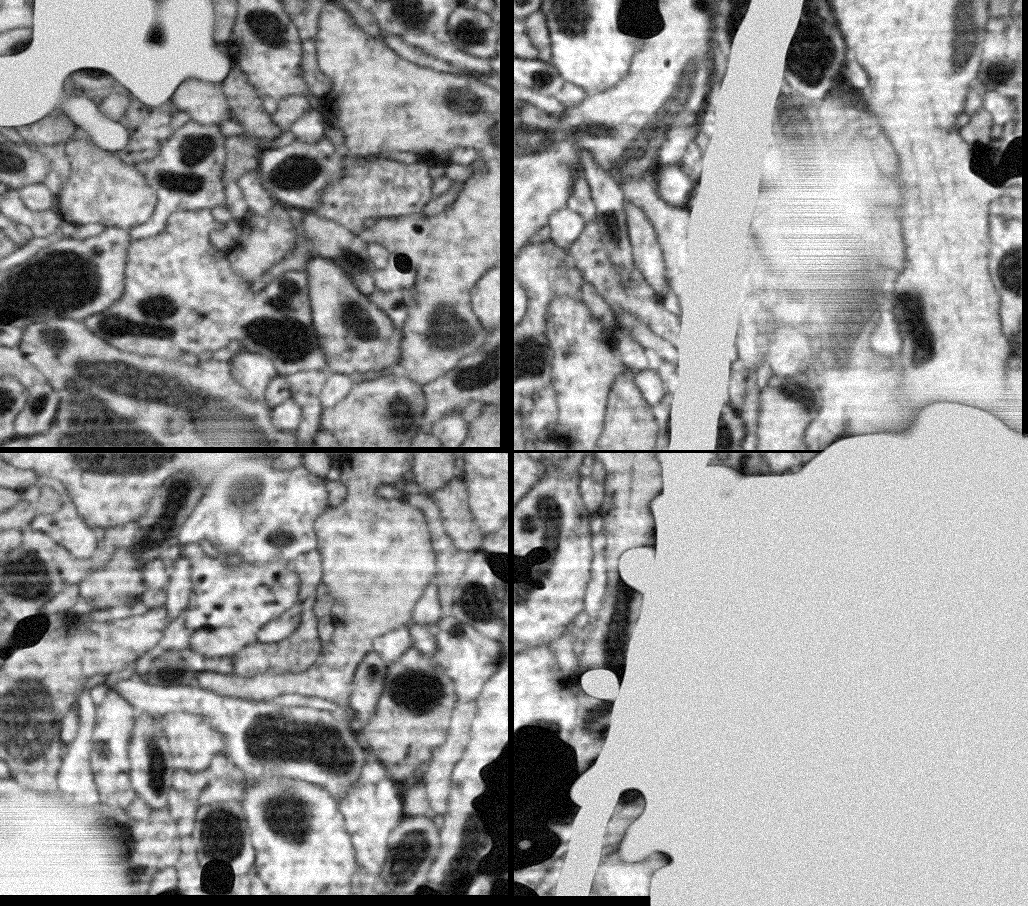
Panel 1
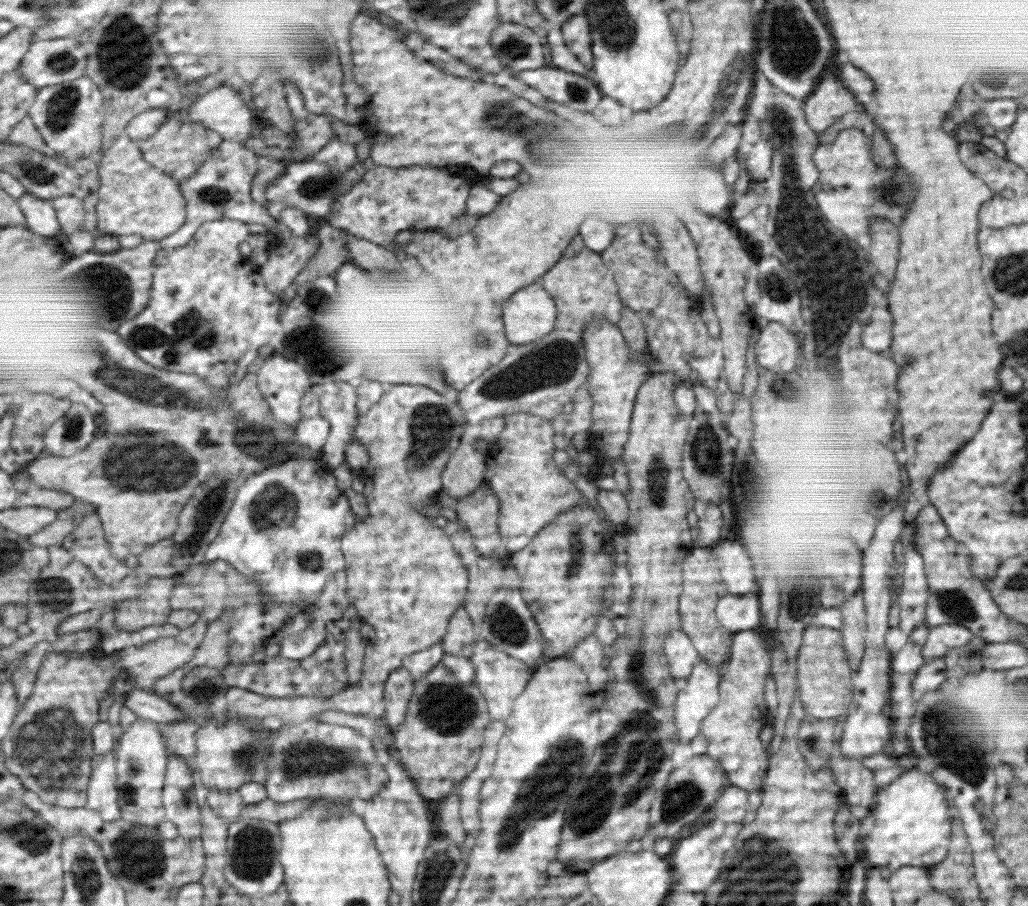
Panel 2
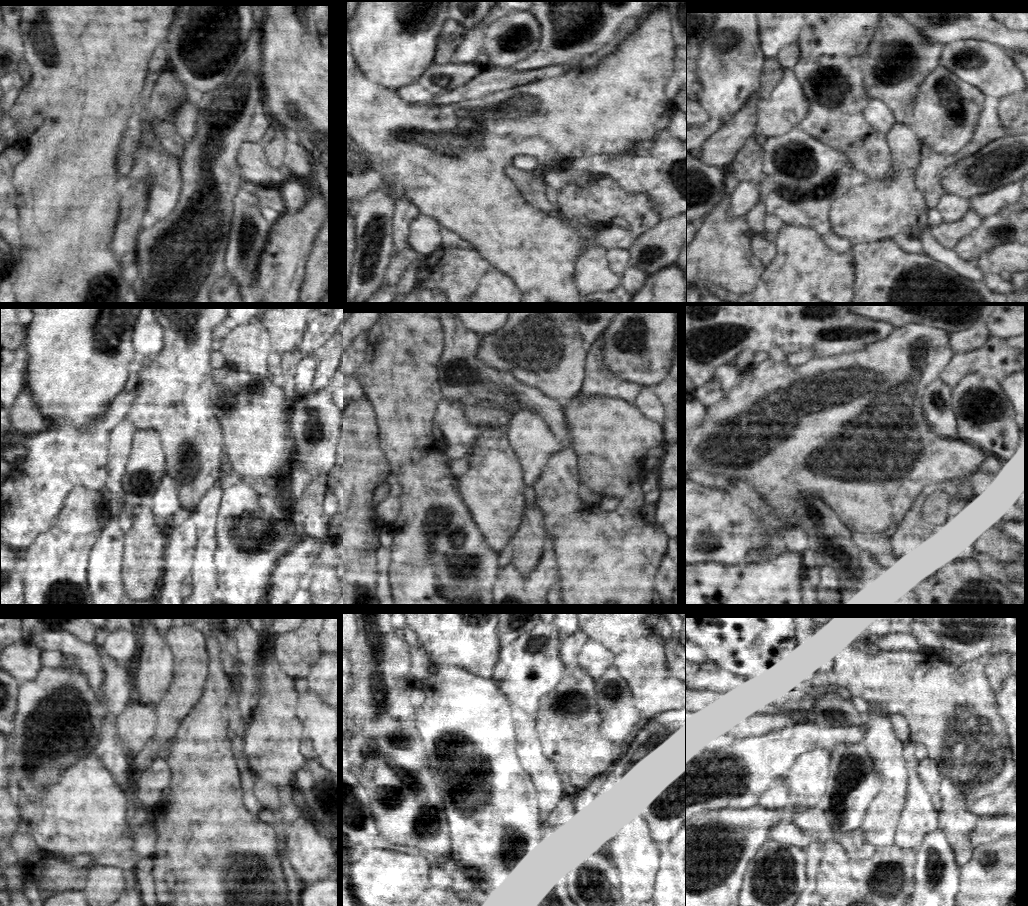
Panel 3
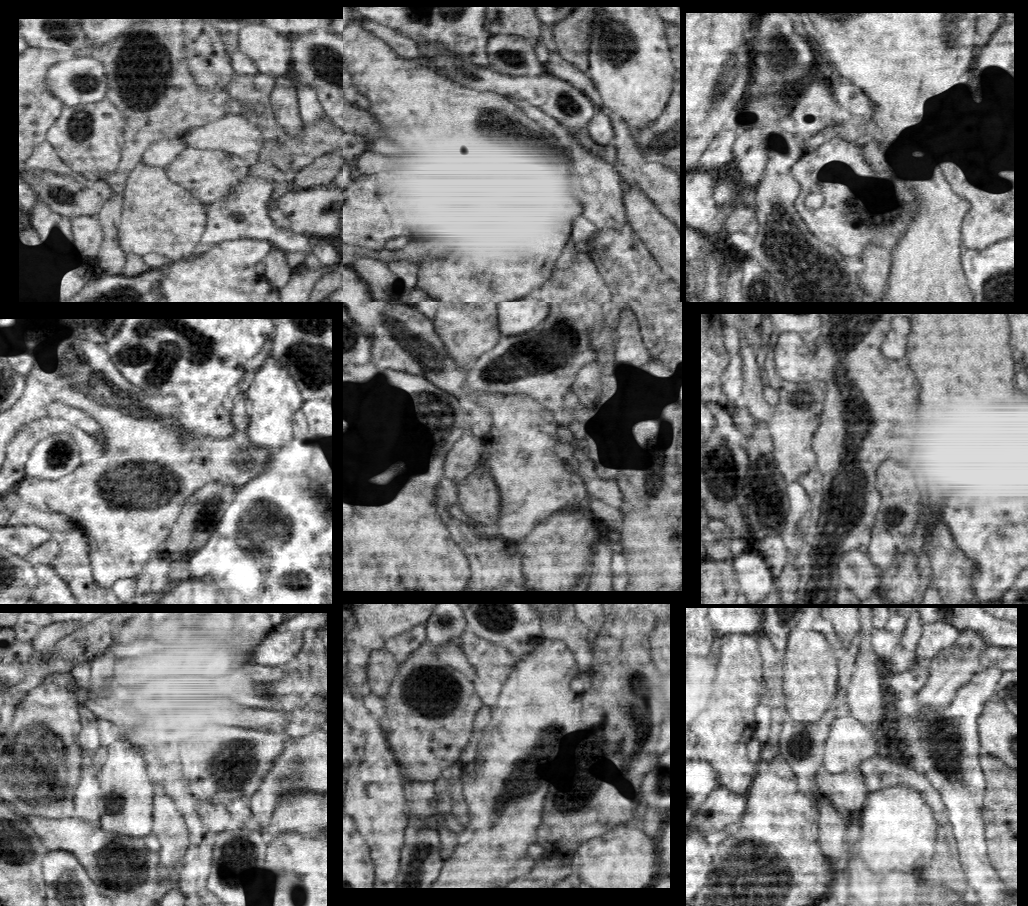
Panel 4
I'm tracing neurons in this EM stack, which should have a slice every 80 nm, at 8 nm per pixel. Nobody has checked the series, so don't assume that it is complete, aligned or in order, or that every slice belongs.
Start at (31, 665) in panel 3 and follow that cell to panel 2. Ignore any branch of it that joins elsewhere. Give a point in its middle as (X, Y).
(1007, 656)

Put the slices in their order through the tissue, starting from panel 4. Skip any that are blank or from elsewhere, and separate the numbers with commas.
4, 2, 1, 3

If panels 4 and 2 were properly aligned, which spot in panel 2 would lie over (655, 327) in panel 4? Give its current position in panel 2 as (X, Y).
(658, 340)

